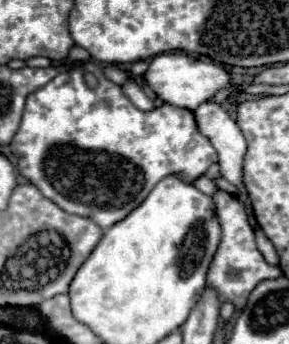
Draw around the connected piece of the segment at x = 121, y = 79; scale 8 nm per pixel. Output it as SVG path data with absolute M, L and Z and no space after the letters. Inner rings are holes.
M107 67L105 69L105 75L113 81L113 83L117 83L117 85L125 85L127 83L127 79L129 79L129 75L125 73L125 71L121 71L121 69L117 69L117 67Z

